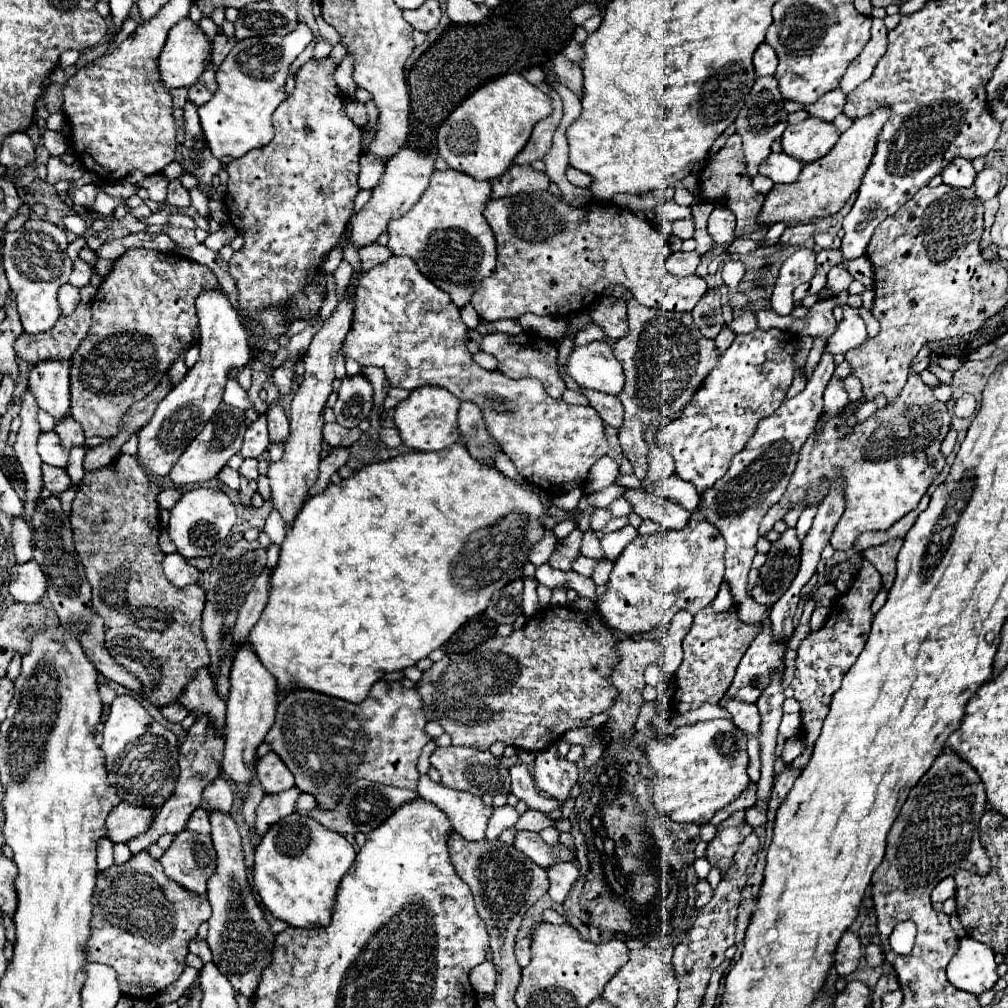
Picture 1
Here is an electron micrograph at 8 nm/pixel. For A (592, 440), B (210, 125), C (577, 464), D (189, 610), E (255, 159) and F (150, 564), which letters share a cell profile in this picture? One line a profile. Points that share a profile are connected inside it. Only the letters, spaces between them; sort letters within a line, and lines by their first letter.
A C
B
D F
E

